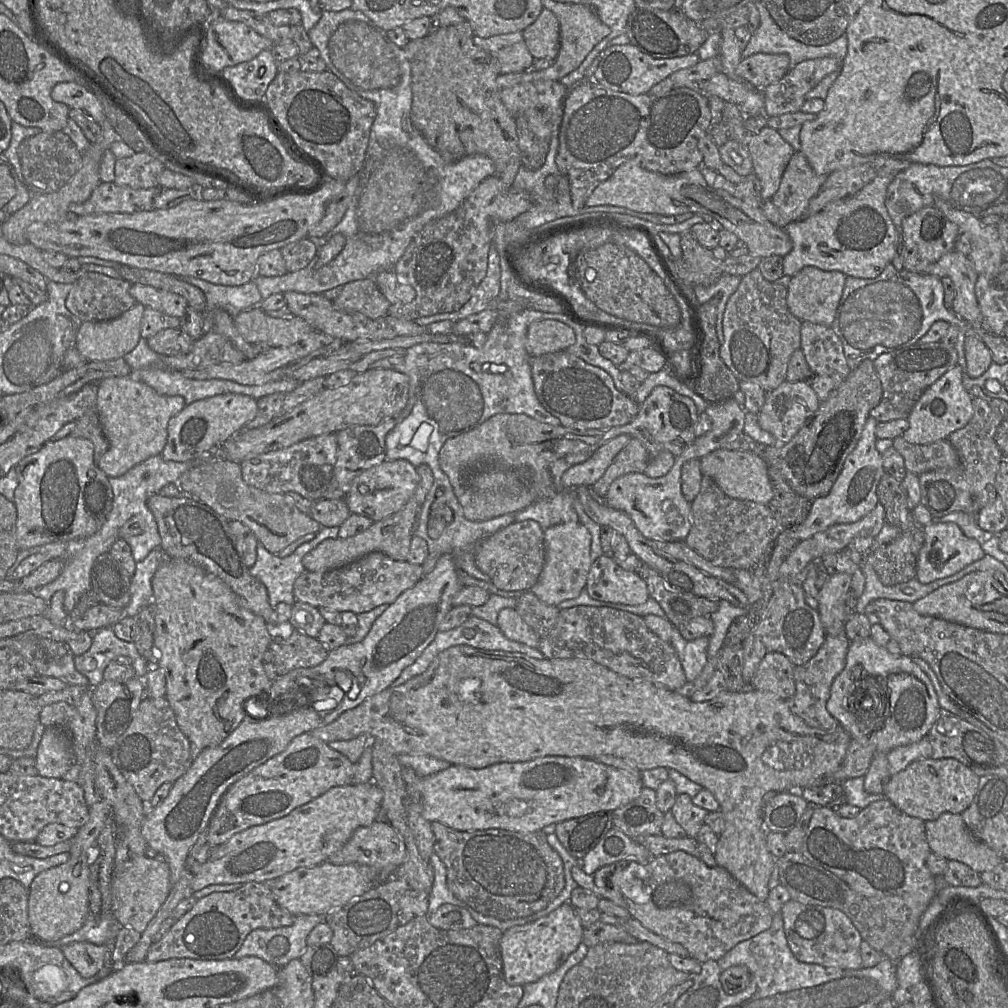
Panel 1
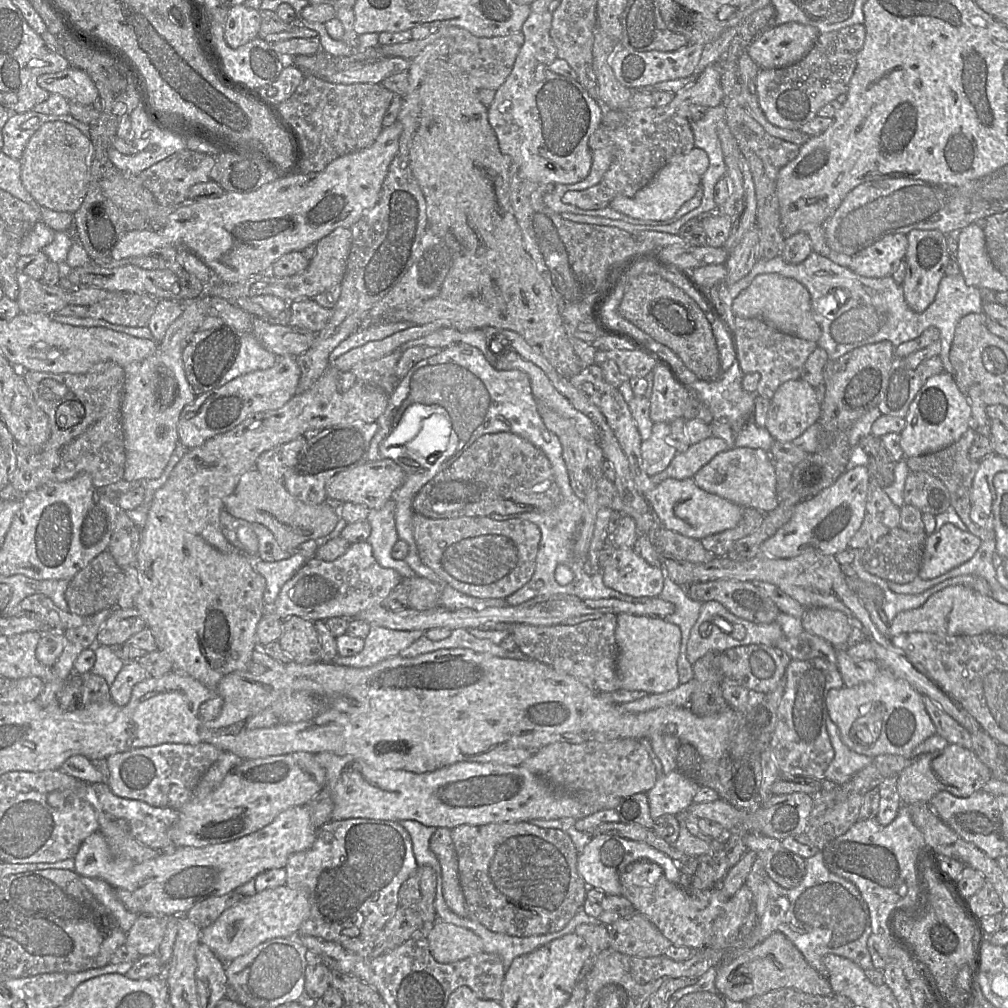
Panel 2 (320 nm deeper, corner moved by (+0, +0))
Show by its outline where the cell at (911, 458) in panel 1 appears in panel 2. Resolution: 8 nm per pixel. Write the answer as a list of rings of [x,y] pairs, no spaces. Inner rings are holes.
[[[969,428],[961,438],[950,446],[939,451],[906,458],[906,463],[910,471],[923,471],[930,473],[940,479],[947,487],[950,493],[951,506],[967,526],[968,531],[980,538],[982,541],[995,539],[995,531],[993,529],[983,529],[975,524],[970,517],[971,510],[971,489],[974,476],[979,468],[979,461],[974,461],[969,457],[969,449],[974,442],[978,433],[973,428]]]

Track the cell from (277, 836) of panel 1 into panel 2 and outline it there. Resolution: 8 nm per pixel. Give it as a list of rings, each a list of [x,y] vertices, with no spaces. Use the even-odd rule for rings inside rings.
[[[294,806],[264,828],[239,839],[205,847],[175,847],[153,859],[134,863],[116,859],[105,837],[96,831],[80,845],[74,857],[74,871],[79,876],[104,880],[114,889],[131,892],[142,914],[184,915],[205,898],[234,891],[264,871],[285,868],[288,857],[309,849],[315,837],[316,829],[306,806]]]

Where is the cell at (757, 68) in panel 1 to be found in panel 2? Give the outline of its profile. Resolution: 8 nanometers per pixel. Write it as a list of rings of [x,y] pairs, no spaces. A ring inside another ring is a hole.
[[[796,22],[765,28],[747,48],[759,69],[780,69],[801,61],[814,46],[819,31]]]

